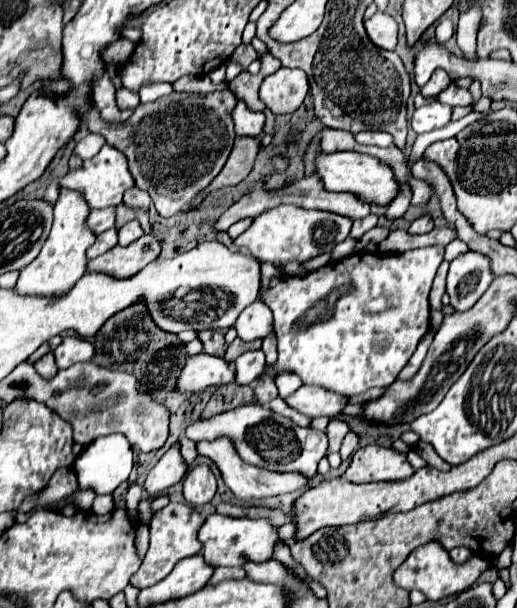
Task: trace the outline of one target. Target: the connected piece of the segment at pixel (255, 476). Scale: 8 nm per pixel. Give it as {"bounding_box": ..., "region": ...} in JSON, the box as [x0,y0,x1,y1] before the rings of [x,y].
{"bounding_box":[197,439,313,501],"region":[[[215,439],[215,441],[199,441],[197,443],[197,451],[199,455],[207,455],[221,471],[221,477],[225,481],[225,485],[233,491],[233,495],[241,501],[251,501],[251,499],[265,499],[265,497],[275,497],[281,493],[291,493],[291,491],[299,491],[309,487],[309,483],[313,479],[307,479],[305,475],[299,473],[277,473],[277,471],[267,471],[267,469],[259,469],[253,465],[247,465],[233,449],[229,439]]]}

